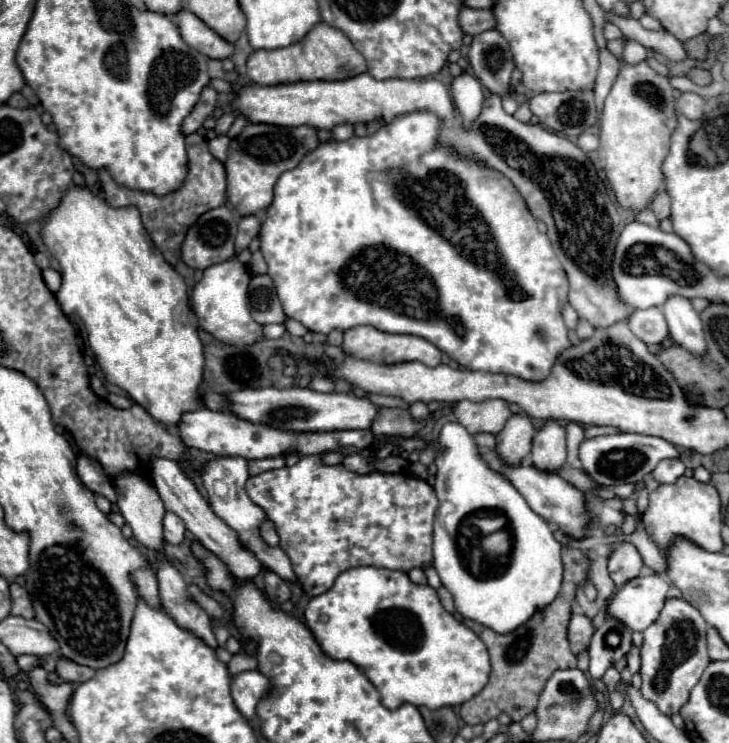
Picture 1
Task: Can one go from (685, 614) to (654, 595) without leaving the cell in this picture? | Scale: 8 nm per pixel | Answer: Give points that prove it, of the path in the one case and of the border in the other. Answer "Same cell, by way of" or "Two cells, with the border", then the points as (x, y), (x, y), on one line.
Two cells, with the border (643, 633), (652, 622), (656, 621), (667, 599)

